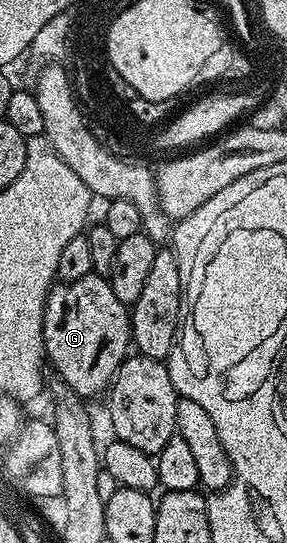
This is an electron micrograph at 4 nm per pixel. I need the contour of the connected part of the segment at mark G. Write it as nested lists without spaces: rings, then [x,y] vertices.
[[[92,271],[80,279],[51,288],[44,307],[44,357],[49,368],[51,365],[58,372],[57,380],[64,382],[77,397],[91,399],[97,393],[105,394],[131,345],[128,307],[116,299],[105,276]]]

